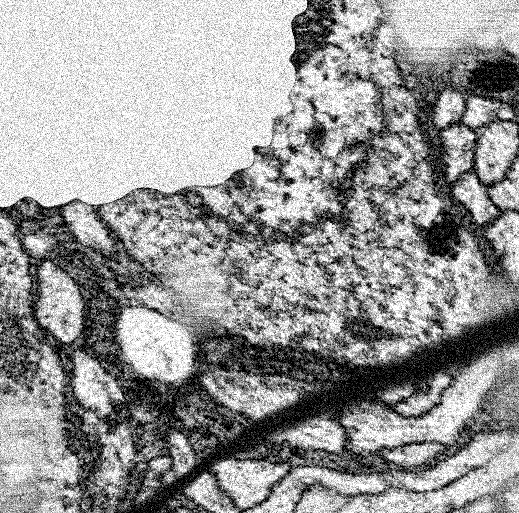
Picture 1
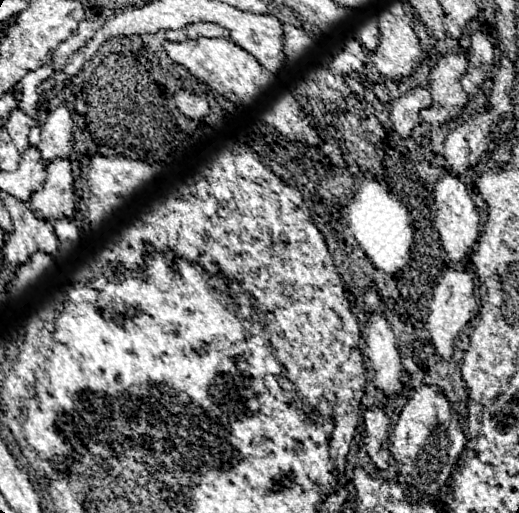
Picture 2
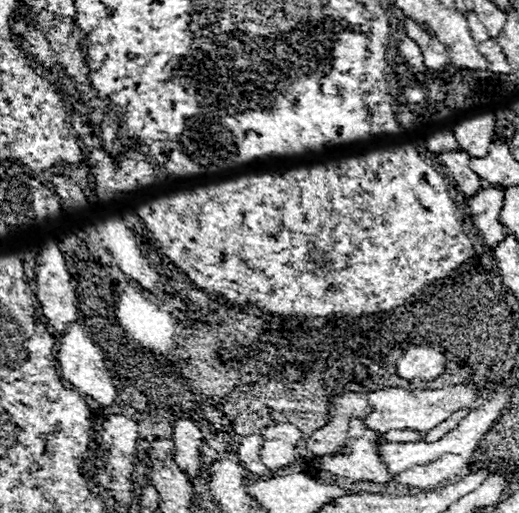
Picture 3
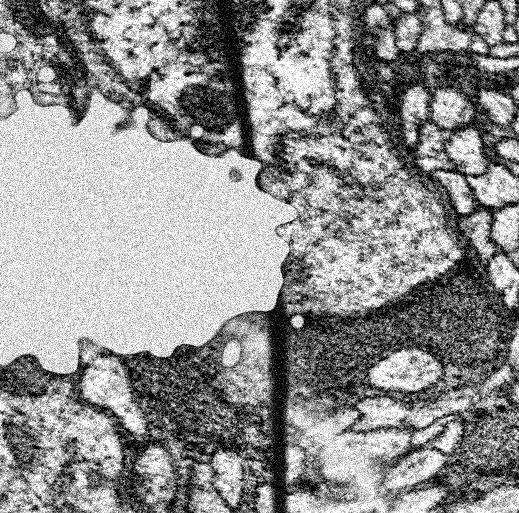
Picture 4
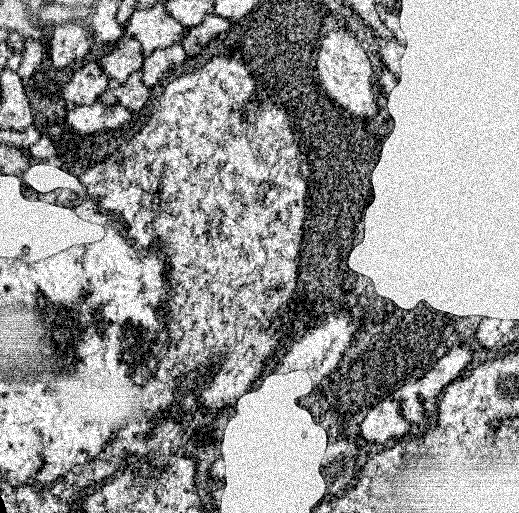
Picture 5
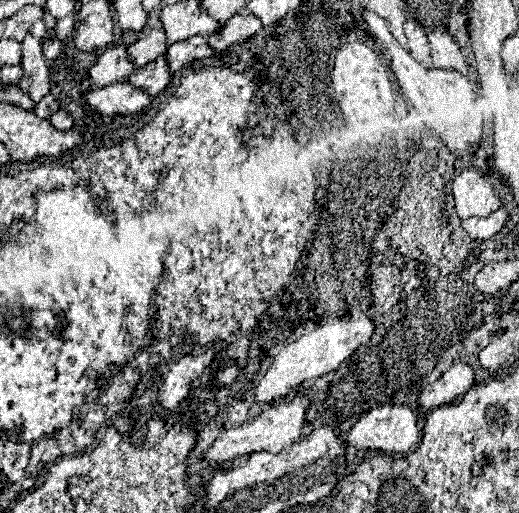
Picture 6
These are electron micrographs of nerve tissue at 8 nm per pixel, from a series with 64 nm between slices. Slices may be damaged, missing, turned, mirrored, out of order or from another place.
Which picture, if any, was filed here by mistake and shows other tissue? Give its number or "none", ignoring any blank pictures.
none

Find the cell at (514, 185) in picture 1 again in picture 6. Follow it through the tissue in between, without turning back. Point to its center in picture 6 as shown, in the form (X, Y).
(181, 19)

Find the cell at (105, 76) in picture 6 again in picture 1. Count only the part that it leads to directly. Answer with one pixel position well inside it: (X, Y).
(480, 111)

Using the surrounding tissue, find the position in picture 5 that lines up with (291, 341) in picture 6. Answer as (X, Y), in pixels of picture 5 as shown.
(294, 340)

